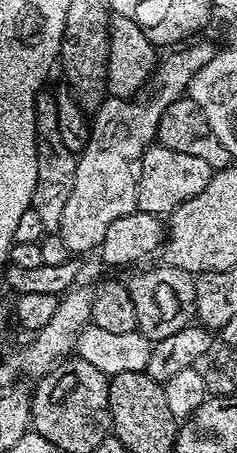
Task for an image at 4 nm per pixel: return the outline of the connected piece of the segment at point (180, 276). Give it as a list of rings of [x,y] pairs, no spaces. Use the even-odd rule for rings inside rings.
[[[164,263],[158,265],[158,269],[145,269],[127,281],[131,303],[135,303],[136,332],[142,333],[150,343],[167,339],[167,335],[175,335],[175,331],[183,331],[197,312],[194,274]]]

